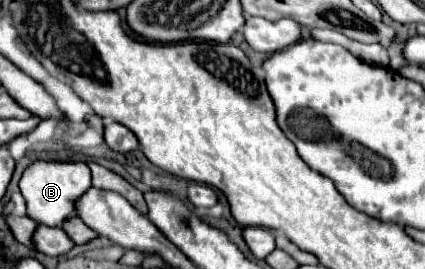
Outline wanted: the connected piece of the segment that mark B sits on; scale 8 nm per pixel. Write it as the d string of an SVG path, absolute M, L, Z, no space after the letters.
M35 161L19 181L19 189L27 201L27 215L39 225L59 227L77 215L77 199L91 189L91 171L85 163L47 163Z

